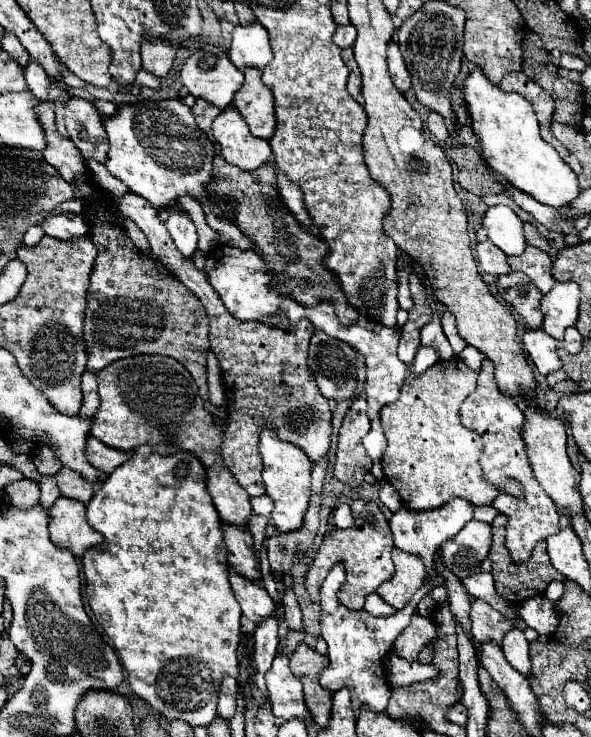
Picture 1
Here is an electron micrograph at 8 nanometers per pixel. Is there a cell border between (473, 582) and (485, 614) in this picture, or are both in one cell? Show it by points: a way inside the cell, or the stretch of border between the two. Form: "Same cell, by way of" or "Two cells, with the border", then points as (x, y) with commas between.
Two cells, with the border (473, 598), (485, 600), (492, 608), (495, 608), (507, 617), (514, 616), (516, 610)

